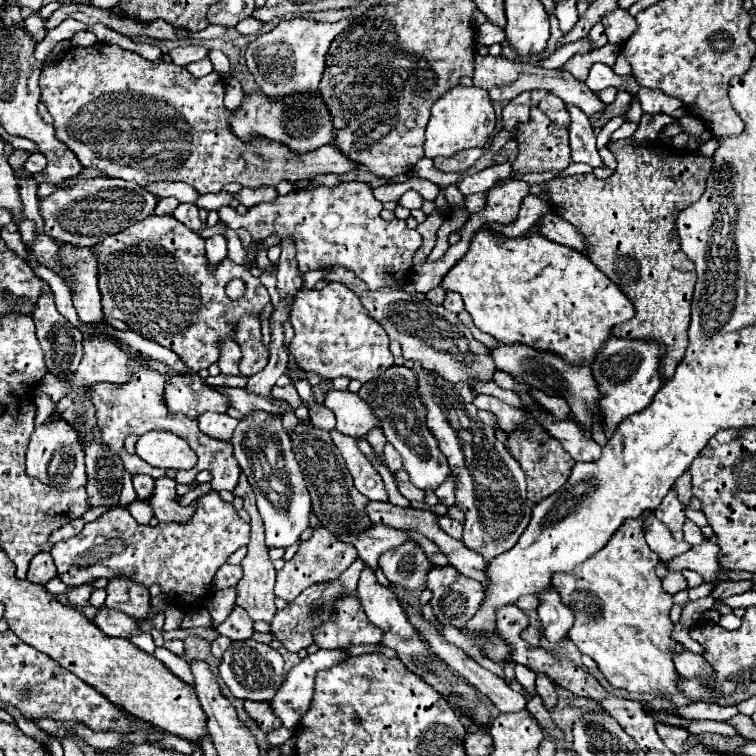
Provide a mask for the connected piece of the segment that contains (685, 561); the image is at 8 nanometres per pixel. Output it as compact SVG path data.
M713 542L693 546L689 552L681 554L675 560L665 562L665 564L673 572L679 572L683 568L695 570L703 576L705 582L719 582L721 578L725 578L731 572L719 564L719 546Z

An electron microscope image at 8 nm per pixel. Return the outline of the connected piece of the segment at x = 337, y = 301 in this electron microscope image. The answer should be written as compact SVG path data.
M331 282L323 290L299 290L291 324L295 336L289 344L291 354L305 372L315 372L323 378L347 376L353 380L373 380L379 378L391 364L393 354L389 350L389 336L377 320L367 316L355 292L345 284Z

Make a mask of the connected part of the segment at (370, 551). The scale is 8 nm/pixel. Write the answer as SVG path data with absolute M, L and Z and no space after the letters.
M377 524L361 534L341 534L339 538L353 544L357 548L359 558L373 570L377 568L377 560L383 552L387 552L389 548L399 548L409 540L409 536L403 530L387 528L383 524Z

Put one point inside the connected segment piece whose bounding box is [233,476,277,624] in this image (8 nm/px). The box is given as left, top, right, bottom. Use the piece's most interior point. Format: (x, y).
(255, 593)

